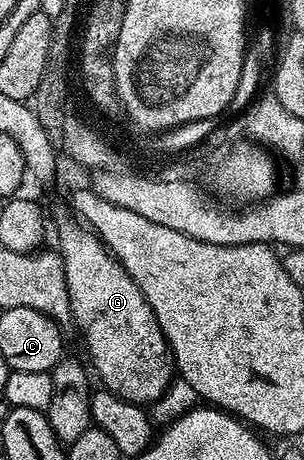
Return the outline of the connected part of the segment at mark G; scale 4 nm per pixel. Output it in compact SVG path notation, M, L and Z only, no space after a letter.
M70 221L59 226L57 252L63 257L71 317L74 325L77 324L83 329L83 342L87 345L88 356L91 357L90 369L97 378L99 373L99 378L103 381L100 383L106 389L112 390L117 397L136 404L155 402L171 387L177 374L175 360L171 357L171 350L161 332L161 324L157 324L157 316L153 316L153 308L149 308L149 300L145 300L141 288L137 288L129 272L125 272L125 268L96 236L95 231L82 221Z

